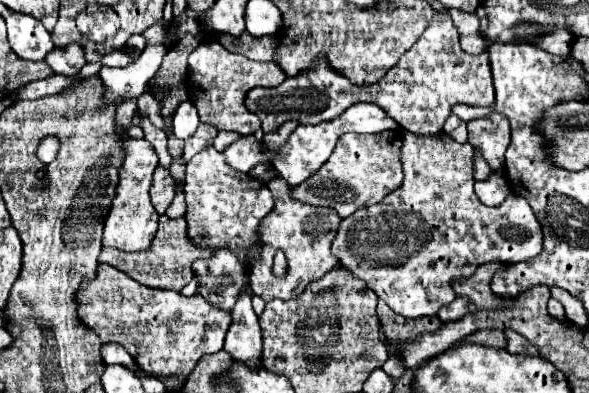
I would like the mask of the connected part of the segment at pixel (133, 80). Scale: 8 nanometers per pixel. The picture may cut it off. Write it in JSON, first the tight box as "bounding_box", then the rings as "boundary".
{"bounding_box":[100,28,168,102],"boundary":[[[152,28],[144,32],[146,40],[148,40],[148,48],[142,52],[142,56],[124,68],[102,68],[100,70],[100,80],[104,86],[104,100],[114,102],[118,98],[134,98],[138,94],[146,92],[148,82],[154,78],[154,74],[158,72],[162,58],[166,54],[166,46],[164,40],[168,38],[166,32],[162,32],[160,28]]]}

